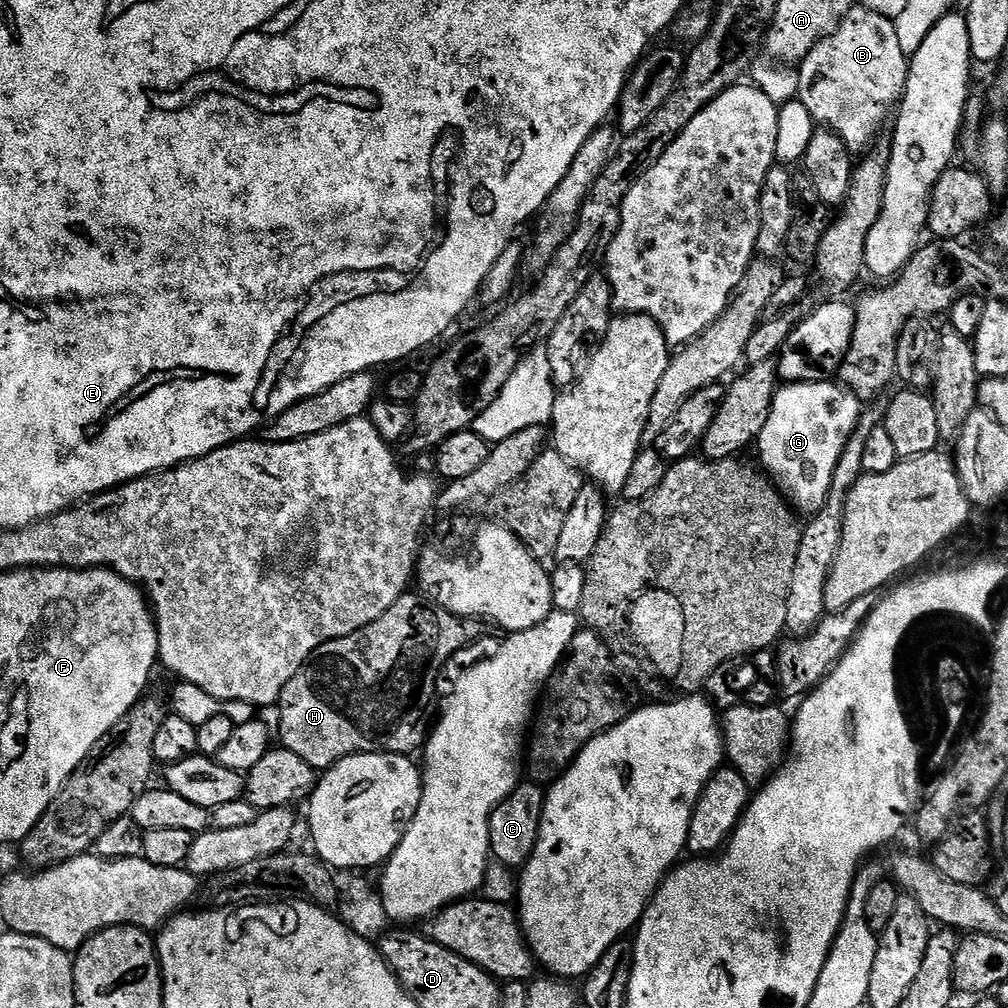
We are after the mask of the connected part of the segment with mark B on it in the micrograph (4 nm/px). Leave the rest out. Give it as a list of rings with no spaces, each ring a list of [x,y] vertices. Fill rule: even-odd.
[[[865,6],[854,7],[844,15],[840,25],[838,25],[829,36],[822,38],[814,46],[814,50],[810,50],[810,54],[806,54],[806,58],[800,61],[798,65],[800,74],[798,78],[798,99],[802,106],[806,106],[806,110],[810,110],[813,121],[815,121],[819,127],[829,128],[834,134],[838,134],[838,138],[842,138],[842,142],[848,147],[850,153],[858,154],[860,151],[860,153],[863,153],[865,150],[873,147],[874,141],[877,139],[875,136],[883,130],[884,123],[888,120],[888,115],[890,115],[890,120],[894,109],[903,98],[904,88],[907,85],[909,59],[910,58],[902,50],[902,45],[898,42],[898,30],[896,29],[895,19],[884,17],[882,14],[876,13],[874,10]]]

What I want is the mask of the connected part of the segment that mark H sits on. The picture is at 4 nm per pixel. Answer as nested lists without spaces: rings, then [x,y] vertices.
[[[406,594],[402,598],[398,598],[398,602],[394,602],[394,606],[390,606],[390,610],[386,610],[386,614],[382,614],[382,618],[370,622],[370,626],[362,626],[362,630],[358,630],[354,634],[346,634],[342,638],[326,642],[300,667],[298,674],[294,674],[294,678],[290,678],[290,682],[286,682],[286,686],[282,690],[278,701],[278,709],[280,708],[280,732],[278,728],[278,740],[282,747],[294,754],[298,754],[298,758],[302,758],[310,767],[317,770],[333,768],[342,758],[357,756],[363,752],[412,754],[415,748],[416,751],[423,749],[430,735],[430,720],[428,724],[427,716],[428,707],[431,706],[432,699],[436,696],[436,679],[439,678],[440,671],[447,666],[448,659],[455,652],[462,651],[471,640],[479,638],[482,624],[479,619],[461,618],[452,612],[447,612],[446,609],[433,604],[431,600],[425,598],[423,595],[412,595]]]

